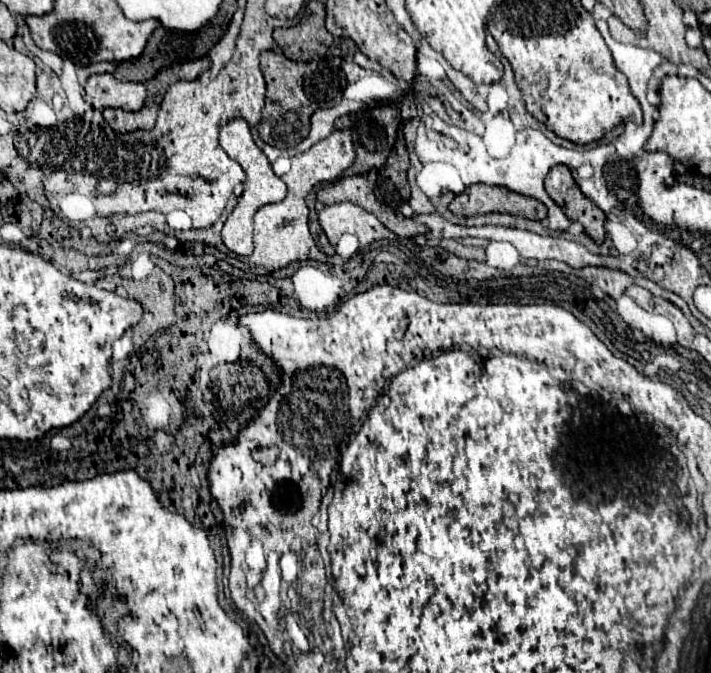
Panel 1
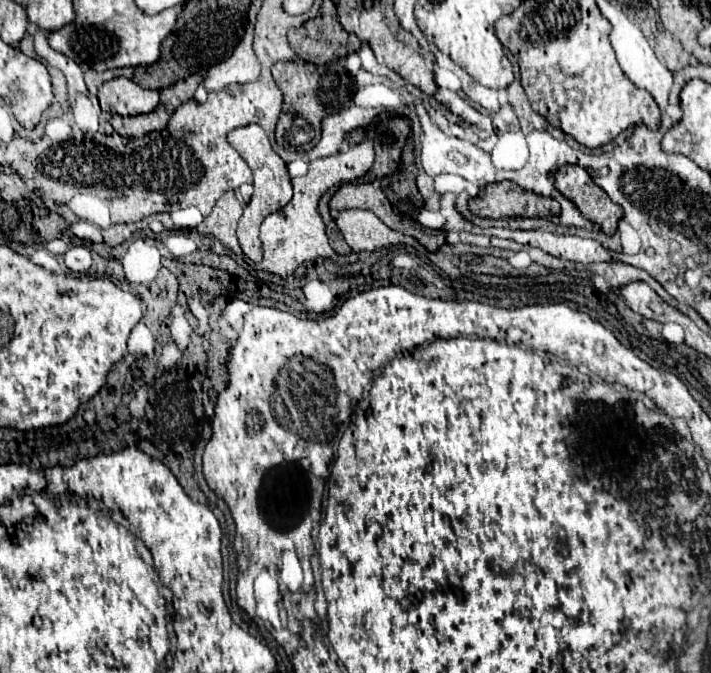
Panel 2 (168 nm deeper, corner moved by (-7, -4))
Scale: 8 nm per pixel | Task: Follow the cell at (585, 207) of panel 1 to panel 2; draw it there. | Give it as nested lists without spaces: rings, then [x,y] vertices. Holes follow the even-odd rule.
[[[571,164],[561,166],[555,174],[555,188],[579,208],[583,218],[599,224],[607,236],[615,234],[623,210],[591,180],[585,168]]]

